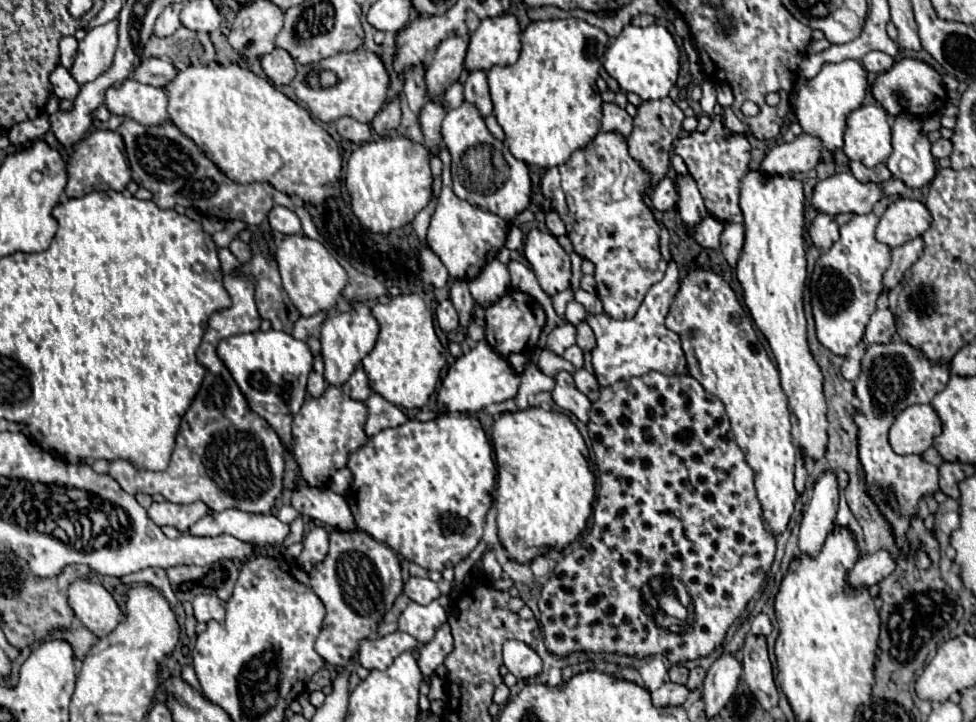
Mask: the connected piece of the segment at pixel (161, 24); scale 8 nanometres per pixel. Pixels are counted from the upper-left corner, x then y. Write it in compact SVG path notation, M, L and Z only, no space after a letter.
M169 4L157 18L157 24L155 24L155 36L157 38L165 38L165 36L171 36L179 26L179 12L181 12L183 4Z

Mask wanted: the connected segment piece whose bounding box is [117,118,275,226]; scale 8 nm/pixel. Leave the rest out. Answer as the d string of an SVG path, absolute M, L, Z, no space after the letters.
M125 118L121 126L117 128L125 142L125 152L129 158L129 166L133 172L133 180L147 188L153 194L153 202L159 208L173 208L177 204L189 208L195 206L203 212L215 212L211 206L223 208L233 218L241 218L247 226L259 226L269 210L273 208L273 198L265 192L263 184L235 184L229 180L205 154L195 146L191 138L179 132L179 128L173 122L167 122L163 126L141 126L135 120Z

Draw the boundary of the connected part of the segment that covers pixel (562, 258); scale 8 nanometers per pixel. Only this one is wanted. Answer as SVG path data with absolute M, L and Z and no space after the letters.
M533 228L525 238L525 258L547 296L555 296L571 286L571 260L553 234Z

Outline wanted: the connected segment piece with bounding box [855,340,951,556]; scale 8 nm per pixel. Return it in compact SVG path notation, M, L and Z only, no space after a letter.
M891 340L887 344L871 344L865 348L865 356L861 360L861 374L855 382L855 396L859 398L859 406L855 406L855 426L859 426L859 462L865 470L865 486L867 494L873 498L877 510L887 520L887 524L893 530L895 546L901 554L911 554L911 546L907 542L907 530L911 526L911 520L917 514L917 504L923 496L931 496L939 490L939 468L925 462L921 456L899 456L893 452L887 440L887 432L893 424L893 418L901 414L907 406L913 404L929 404L937 392L941 392L947 386L949 380L949 366L943 362L931 362L927 358L921 358L919 350L915 350L909 342L903 340Z

